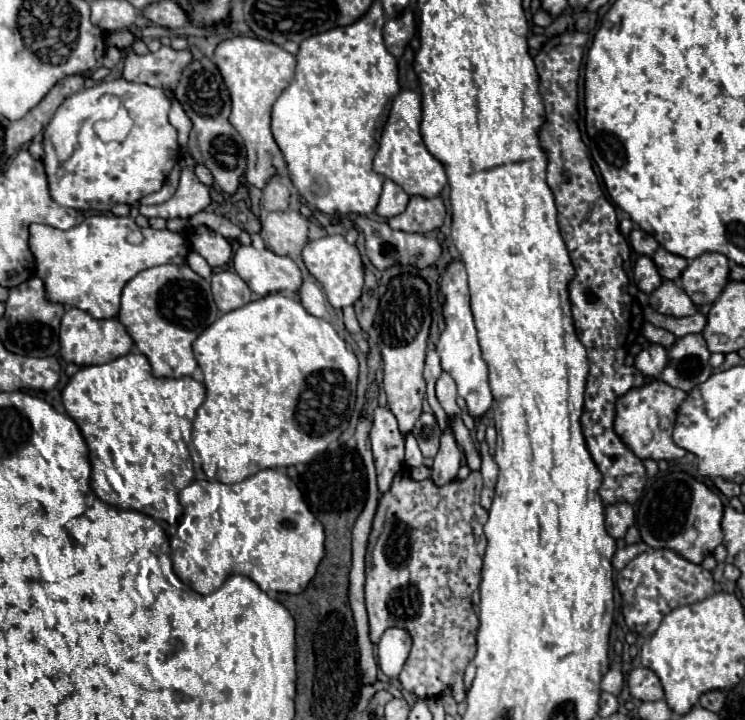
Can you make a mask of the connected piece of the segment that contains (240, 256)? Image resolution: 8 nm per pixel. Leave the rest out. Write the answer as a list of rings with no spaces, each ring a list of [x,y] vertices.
[[[240,245],[234,251],[234,269],[256,295],[278,291],[298,291],[302,273],[290,257],[280,257],[268,249]]]

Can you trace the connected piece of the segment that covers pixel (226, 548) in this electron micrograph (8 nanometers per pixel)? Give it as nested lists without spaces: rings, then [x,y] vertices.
[[[262,469],[234,485],[195,480],[180,491],[180,503],[184,507],[184,521],[181,518],[176,535],[170,537],[174,573],[200,595],[216,591],[230,575],[246,575],[262,591],[302,593],[324,557],[324,527],[310,513],[294,481],[280,469]]]

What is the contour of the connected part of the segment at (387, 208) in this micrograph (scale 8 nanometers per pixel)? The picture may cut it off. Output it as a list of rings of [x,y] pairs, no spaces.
[[[386,179],[382,195],[380,195],[380,201],[378,201],[378,207],[376,207],[376,213],[380,217],[384,217],[384,219],[396,217],[396,215],[404,213],[406,205],[408,205],[408,199],[410,197],[404,193],[404,189],[400,185],[396,185],[394,181]]]

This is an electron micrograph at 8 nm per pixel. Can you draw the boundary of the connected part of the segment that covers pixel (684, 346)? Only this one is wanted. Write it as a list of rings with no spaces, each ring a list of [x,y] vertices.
[[[700,333],[678,339],[670,347],[668,359],[670,359],[670,363],[662,371],[660,379],[682,391],[694,389],[694,385],[706,381],[706,377],[710,377],[710,373],[714,373],[714,369],[708,363],[710,351]]]

